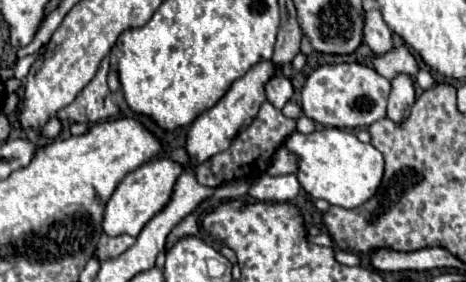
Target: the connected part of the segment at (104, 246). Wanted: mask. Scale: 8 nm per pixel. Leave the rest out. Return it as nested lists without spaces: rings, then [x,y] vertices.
[[[102,234],[102,236],[100,236],[100,242],[98,242],[98,246],[96,246],[96,256],[98,256],[100,260],[116,258],[116,256],[124,254],[134,242],[136,242],[136,238],[134,238],[134,236],[128,236],[128,234],[120,234],[120,236]]]

